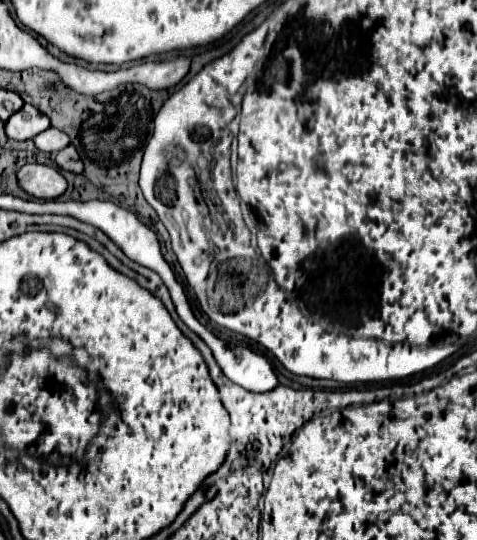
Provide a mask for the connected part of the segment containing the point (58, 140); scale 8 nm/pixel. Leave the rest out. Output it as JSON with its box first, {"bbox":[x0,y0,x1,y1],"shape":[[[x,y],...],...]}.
{"bbox":[35,127,69,153],"shape":[[[49,127],[47,131],[39,133],[35,139],[35,145],[39,151],[45,151],[45,153],[59,153],[61,149],[65,149],[69,145],[69,135],[55,129],[55,127]]]}

